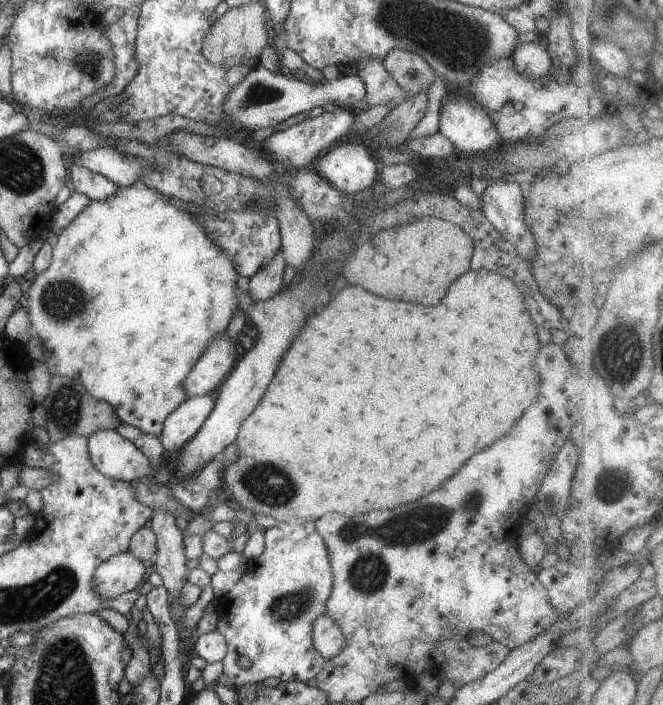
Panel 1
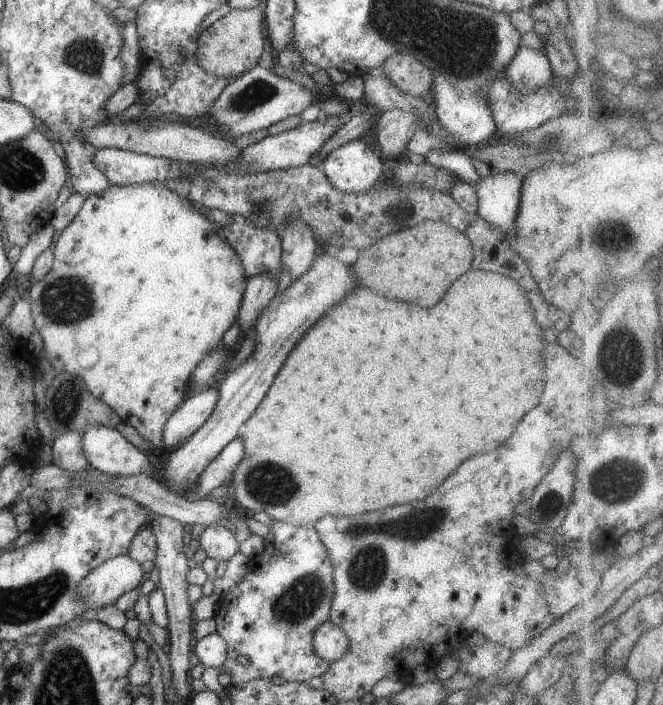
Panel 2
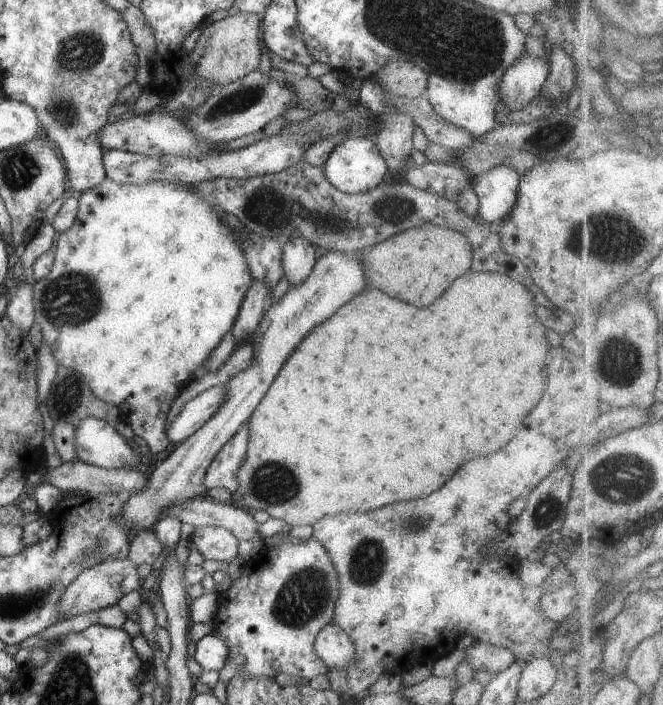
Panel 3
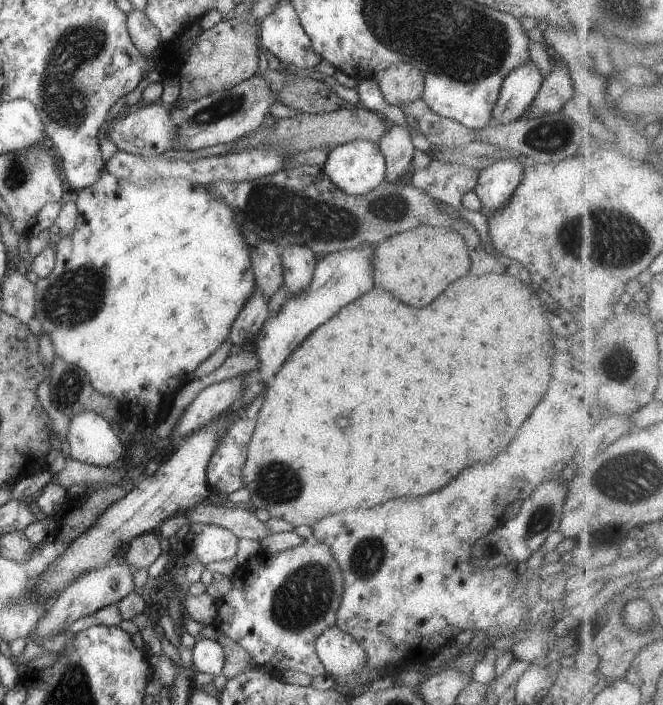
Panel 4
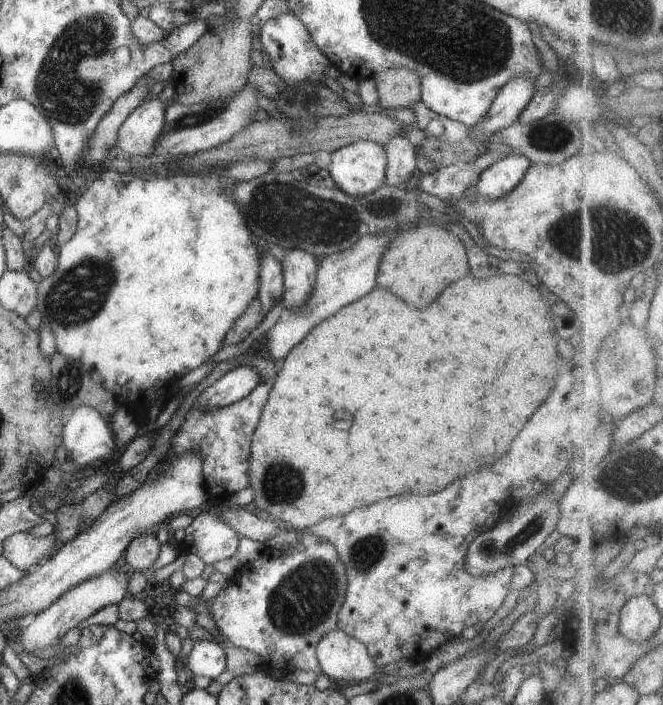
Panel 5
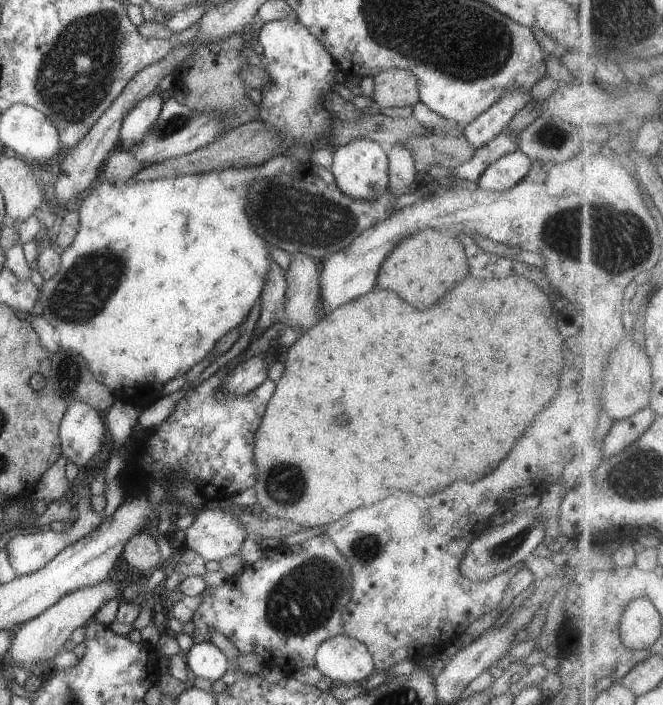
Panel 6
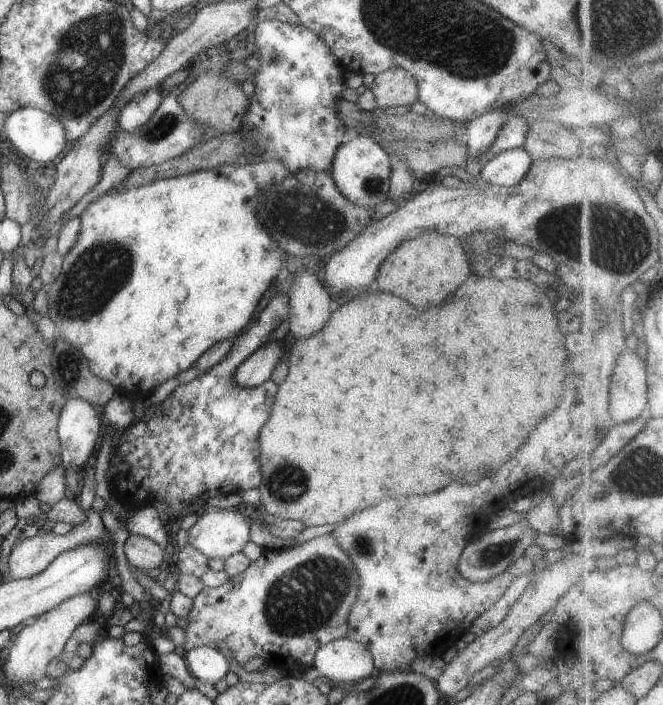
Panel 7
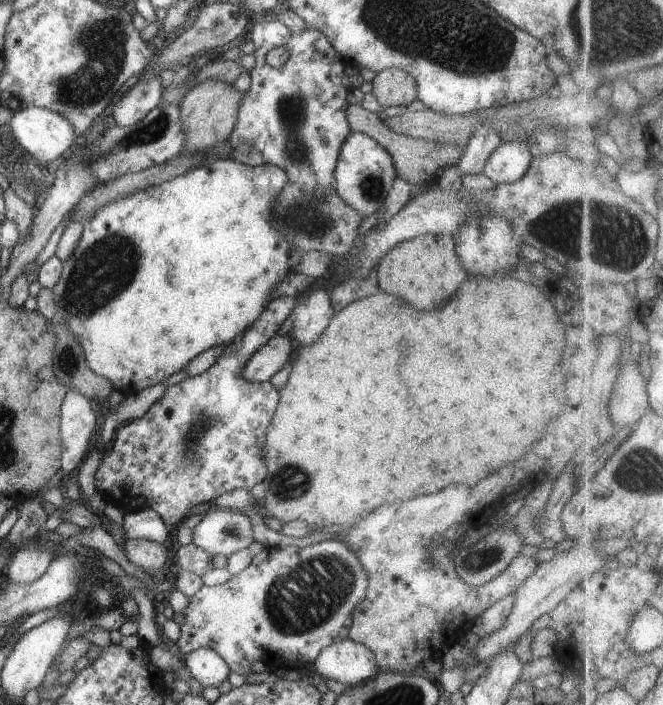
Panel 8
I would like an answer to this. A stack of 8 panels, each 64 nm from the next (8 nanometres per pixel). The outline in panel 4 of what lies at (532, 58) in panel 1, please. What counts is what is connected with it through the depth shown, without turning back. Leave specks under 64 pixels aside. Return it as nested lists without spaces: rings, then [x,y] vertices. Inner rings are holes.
[[[531,60],[514,69],[502,83],[492,118],[488,125],[508,124],[522,118],[543,83],[536,64]]]

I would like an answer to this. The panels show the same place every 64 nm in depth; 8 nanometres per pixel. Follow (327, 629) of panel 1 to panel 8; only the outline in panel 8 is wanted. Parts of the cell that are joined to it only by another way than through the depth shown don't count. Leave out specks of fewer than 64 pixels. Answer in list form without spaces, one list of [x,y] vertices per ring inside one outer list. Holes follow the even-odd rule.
[[[348,638],[322,649],[311,668],[327,679],[337,680],[350,687],[362,681],[367,682],[380,672],[374,653]]]

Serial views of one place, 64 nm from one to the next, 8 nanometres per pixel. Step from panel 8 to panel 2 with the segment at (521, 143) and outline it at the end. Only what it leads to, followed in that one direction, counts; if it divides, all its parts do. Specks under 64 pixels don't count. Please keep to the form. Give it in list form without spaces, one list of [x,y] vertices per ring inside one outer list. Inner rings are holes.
[[[492,169],[476,184],[478,216],[500,228],[507,236],[514,232],[516,216],[520,212],[522,183],[522,178],[512,172],[496,174]]]

